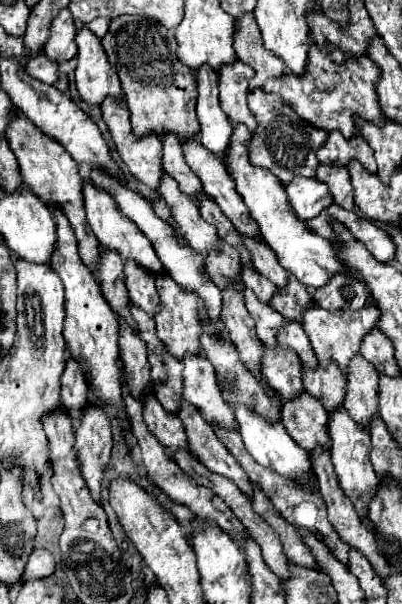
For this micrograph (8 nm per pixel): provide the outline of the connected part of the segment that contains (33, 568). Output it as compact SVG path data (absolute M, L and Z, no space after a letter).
M34 549L28 559L26 573L22 579L26 581L26 579L36 579L36 577L48 577L54 573L54 569L56 569L56 561L52 553L46 549Z

